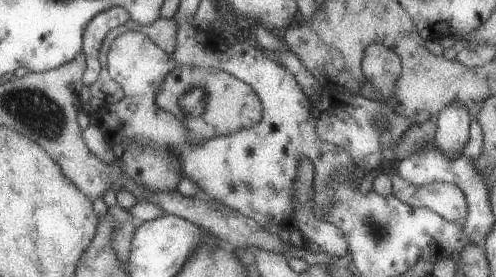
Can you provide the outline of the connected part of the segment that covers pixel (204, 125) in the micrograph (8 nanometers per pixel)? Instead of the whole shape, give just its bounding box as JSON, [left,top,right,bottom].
[155,66,263,144]

